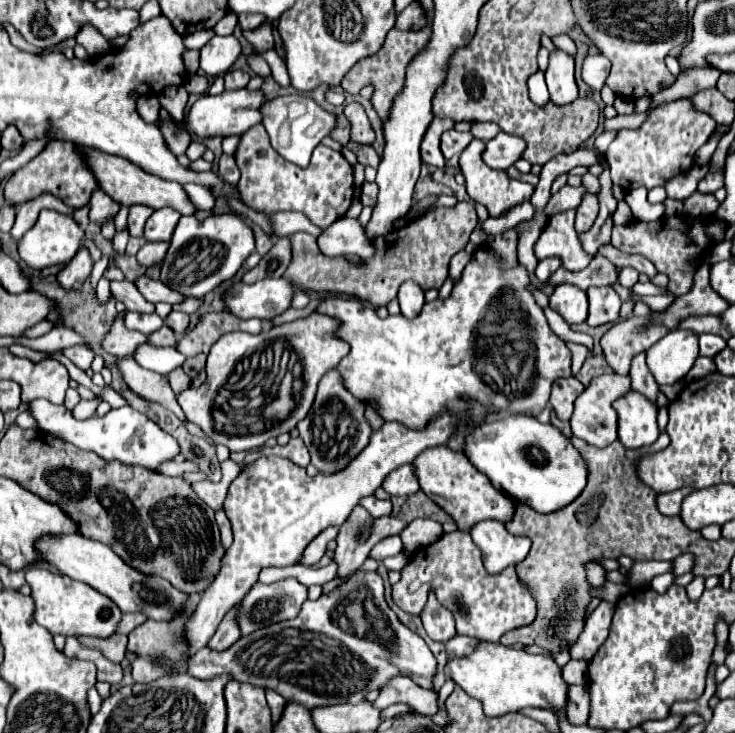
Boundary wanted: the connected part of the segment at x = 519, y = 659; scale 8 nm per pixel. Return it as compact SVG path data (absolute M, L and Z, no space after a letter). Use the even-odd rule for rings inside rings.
M480 642L472 654L462 658L448 658L448 676L466 694L482 700L488 716L502 716L508 712L518 712L520 708L546 708L562 710L566 708L568 684L560 676L560 666L552 656L536 656L526 650L510 648L500 642Z

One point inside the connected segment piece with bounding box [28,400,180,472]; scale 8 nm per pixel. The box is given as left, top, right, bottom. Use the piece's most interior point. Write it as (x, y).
(125, 435)

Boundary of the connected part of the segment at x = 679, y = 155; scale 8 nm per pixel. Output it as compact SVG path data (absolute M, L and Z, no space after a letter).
M686 98L662 104L652 110L650 118L638 130L620 130L612 140L606 154L612 182L624 190L638 186L646 186L648 190L664 186L670 178L692 168L696 150L708 142L712 130L714 120L704 112L696 112Z

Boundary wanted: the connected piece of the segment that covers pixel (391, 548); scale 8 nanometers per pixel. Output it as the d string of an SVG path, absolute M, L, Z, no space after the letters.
M392 536L392 538L384 538L378 546L374 546L370 556L376 558L378 562L382 562L386 556L396 556L400 552L402 552L402 540L400 540L400 536Z

